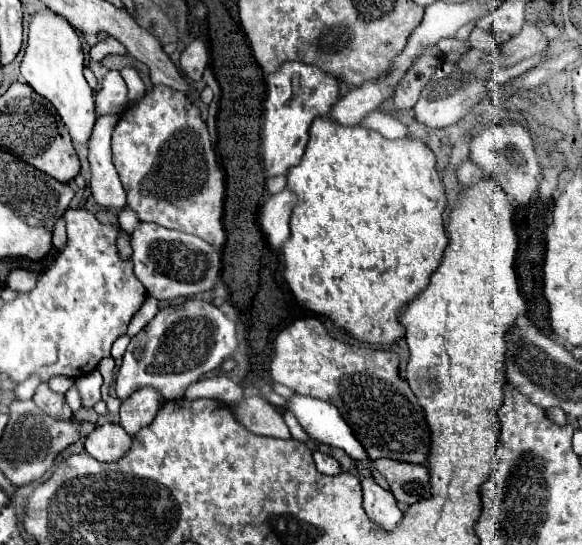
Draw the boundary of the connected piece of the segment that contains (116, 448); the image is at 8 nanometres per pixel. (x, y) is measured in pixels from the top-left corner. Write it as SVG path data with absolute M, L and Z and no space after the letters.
M113 422L97 426L85 440L85 450L99 462L113 462L123 458L129 450L131 436Z

